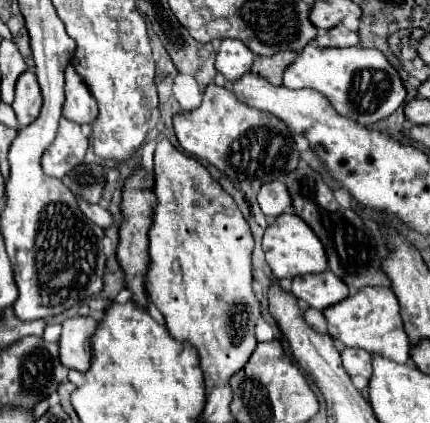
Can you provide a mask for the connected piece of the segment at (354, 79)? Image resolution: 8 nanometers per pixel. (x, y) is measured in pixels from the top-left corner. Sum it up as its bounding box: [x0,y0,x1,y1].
[283,45,405,125]

